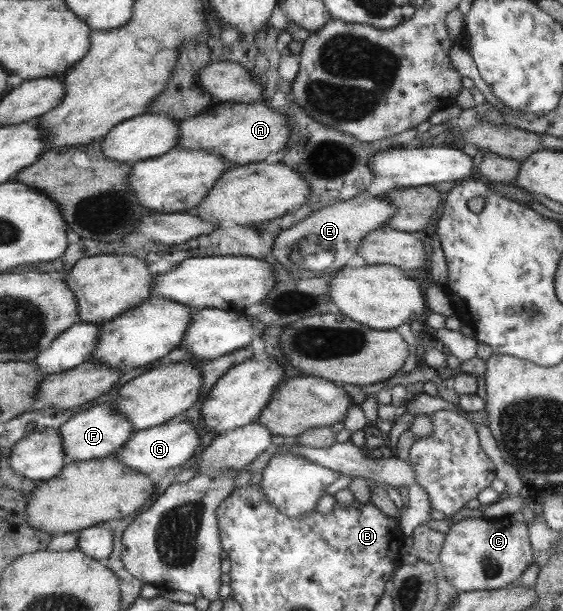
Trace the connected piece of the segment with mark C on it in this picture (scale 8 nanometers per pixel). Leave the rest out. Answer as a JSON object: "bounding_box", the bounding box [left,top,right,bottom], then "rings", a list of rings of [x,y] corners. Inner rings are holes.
{"bounding_box":[438,517,532,590],"rings":[[[510,517],[495,519],[462,519],[452,523],[444,535],[438,560],[444,578],[458,590],[495,590],[516,582],[532,561],[529,528],[525,522],[515,522]]]}

